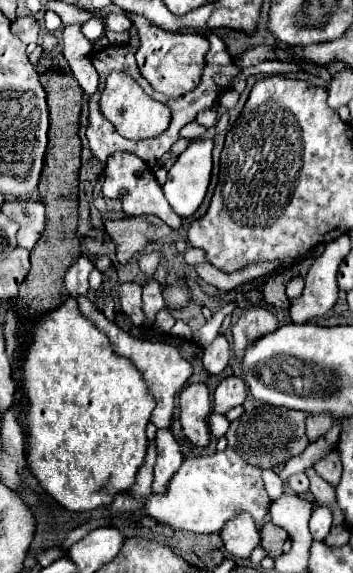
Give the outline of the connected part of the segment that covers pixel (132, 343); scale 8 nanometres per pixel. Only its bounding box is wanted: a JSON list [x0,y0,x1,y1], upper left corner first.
[78,297,194,429]

